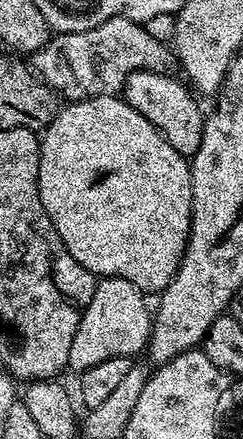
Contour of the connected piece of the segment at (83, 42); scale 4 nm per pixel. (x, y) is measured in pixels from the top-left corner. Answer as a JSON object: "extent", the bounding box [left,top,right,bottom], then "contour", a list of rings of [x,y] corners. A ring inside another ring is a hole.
{"extent":[28,16,175,102],"contour":[[[123,16],[108,18],[108,22],[92,26],[92,30],[51,35],[40,51],[28,56],[30,69],[66,102],[97,96],[118,96],[127,78],[134,72],[164,72],[175,60],[175,53],[168,47],[167,41],[152,38],[152,34],[148,34],[139,21]]]}

